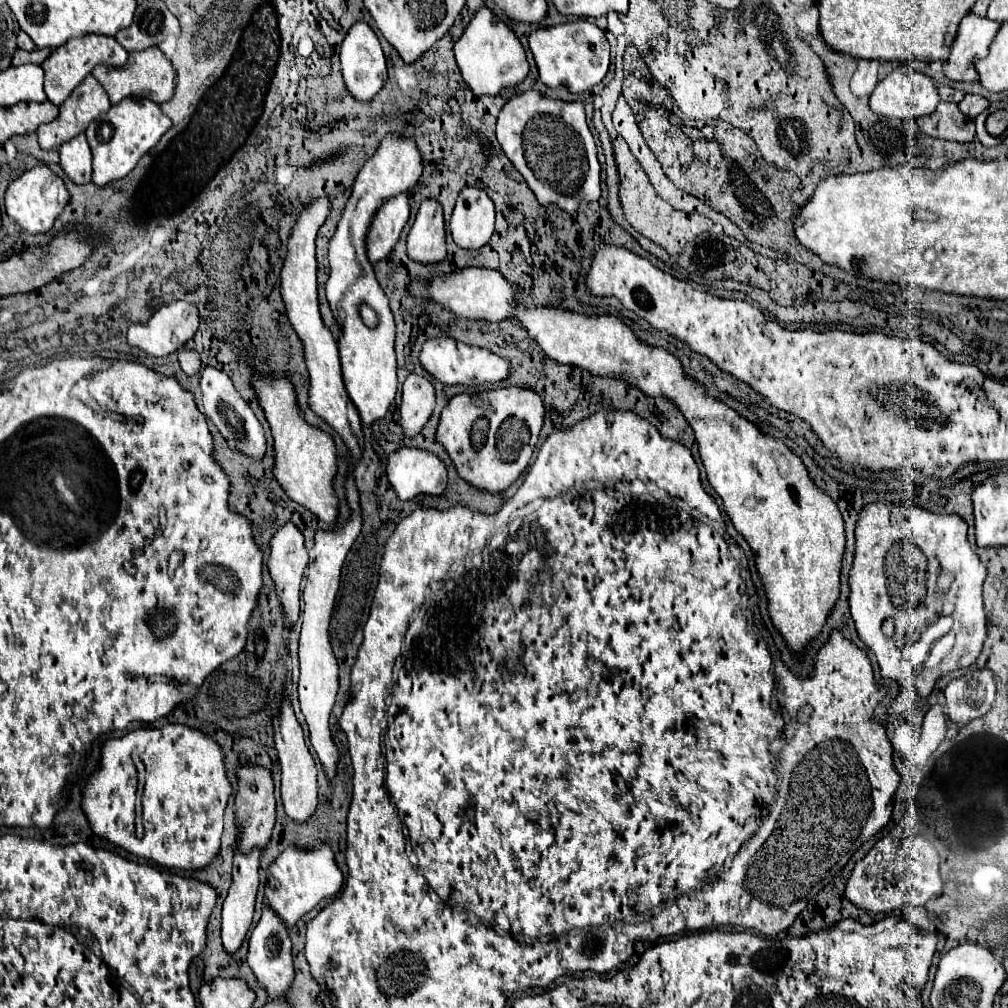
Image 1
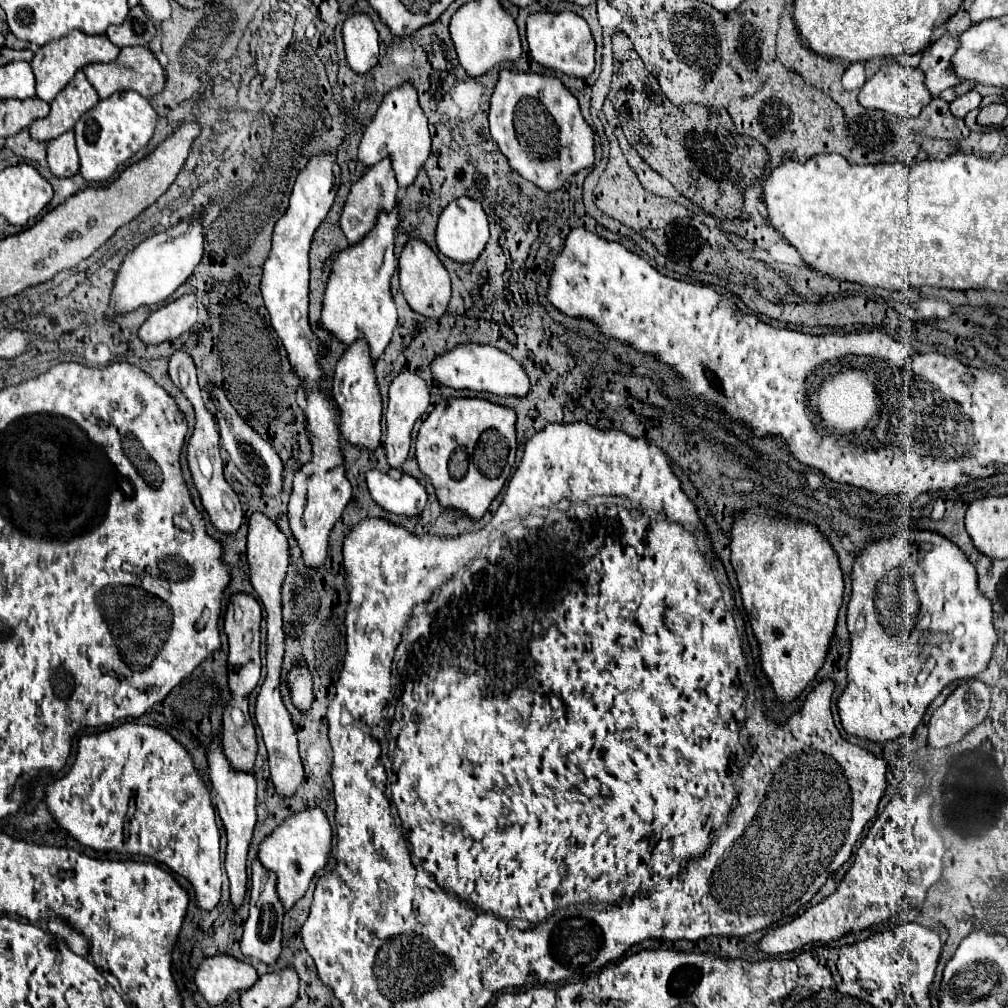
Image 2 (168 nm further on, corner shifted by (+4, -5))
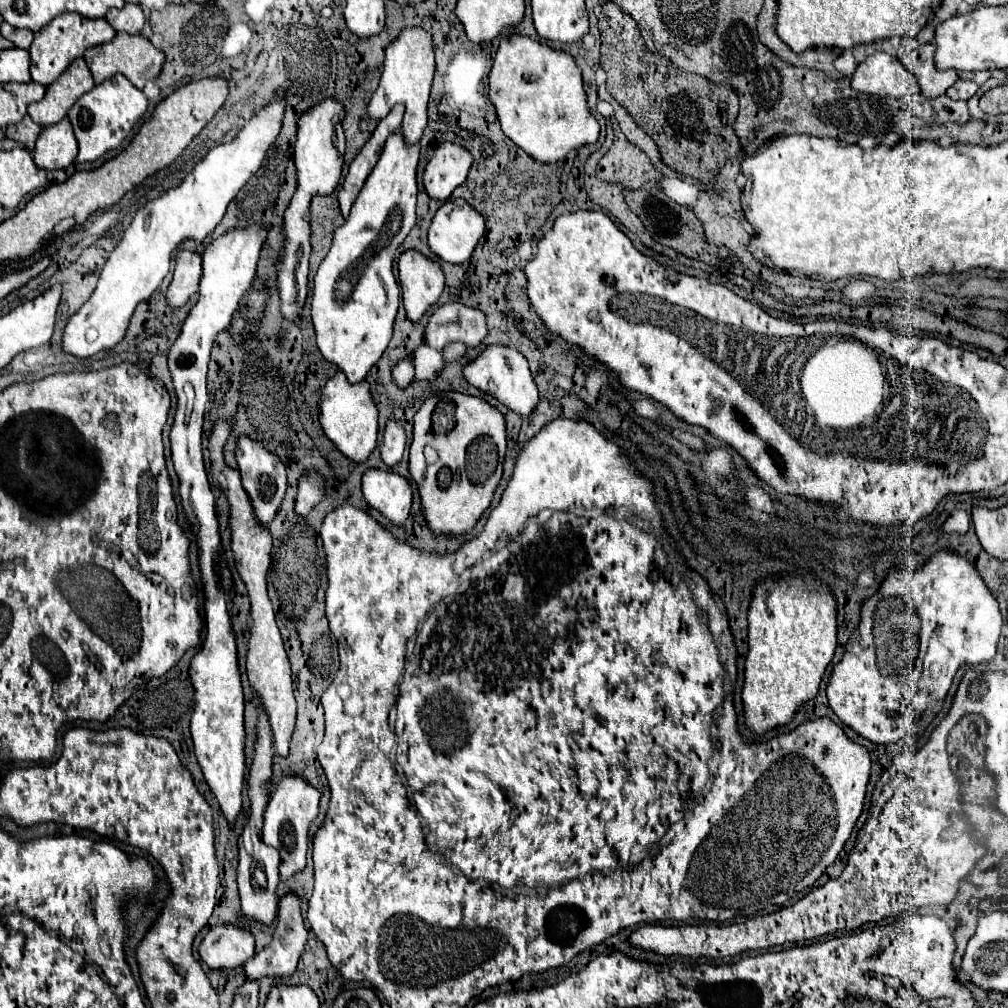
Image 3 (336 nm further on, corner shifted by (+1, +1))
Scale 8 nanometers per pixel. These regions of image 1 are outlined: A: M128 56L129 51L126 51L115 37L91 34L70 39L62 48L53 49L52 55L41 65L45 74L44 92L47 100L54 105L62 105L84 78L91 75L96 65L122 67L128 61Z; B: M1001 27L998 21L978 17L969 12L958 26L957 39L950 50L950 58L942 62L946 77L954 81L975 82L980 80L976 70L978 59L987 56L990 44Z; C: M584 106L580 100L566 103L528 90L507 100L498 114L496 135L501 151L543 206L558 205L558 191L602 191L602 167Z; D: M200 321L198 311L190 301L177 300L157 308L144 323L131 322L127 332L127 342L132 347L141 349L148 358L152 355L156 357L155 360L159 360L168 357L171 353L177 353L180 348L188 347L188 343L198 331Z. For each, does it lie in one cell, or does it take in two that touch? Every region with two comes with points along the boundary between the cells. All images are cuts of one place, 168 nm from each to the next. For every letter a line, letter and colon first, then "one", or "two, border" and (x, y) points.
A: one
B: one
C: one
D: one

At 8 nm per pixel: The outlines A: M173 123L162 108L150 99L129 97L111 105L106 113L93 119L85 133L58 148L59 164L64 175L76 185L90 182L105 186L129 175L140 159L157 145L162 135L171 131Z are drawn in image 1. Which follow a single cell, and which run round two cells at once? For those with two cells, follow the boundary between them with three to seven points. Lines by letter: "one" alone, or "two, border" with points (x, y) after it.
A: two, border (85, 133), (92, 156), (91, 181)

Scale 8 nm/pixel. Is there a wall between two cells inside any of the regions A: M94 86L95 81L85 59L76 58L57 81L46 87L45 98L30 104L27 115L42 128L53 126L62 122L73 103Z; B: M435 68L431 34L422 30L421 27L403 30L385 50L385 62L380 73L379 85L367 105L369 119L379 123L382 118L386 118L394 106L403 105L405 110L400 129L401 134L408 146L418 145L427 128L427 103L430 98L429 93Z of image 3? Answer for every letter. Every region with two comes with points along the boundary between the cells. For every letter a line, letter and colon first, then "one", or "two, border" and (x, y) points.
A: one
B: one

